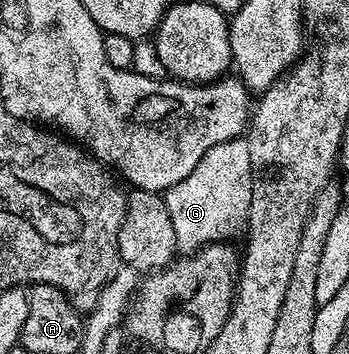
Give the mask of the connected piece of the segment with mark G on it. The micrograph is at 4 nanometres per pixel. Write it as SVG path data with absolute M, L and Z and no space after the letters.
M239 137L210 147L194 170L181 183L165 190L164 202L174 226L177 250L191 255L209 244L231 242L245 230L250 199L253 197L253 172L247 138Z

